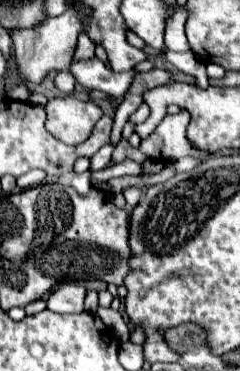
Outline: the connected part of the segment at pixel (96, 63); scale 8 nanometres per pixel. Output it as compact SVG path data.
M91 58L91 60L83 60L83 62L73 62L69 66L71 74L75 76L75 80L79 84L83 84L87 90L101 90L111 94L113 98L123 98L123 94L127 92L131 78L133 78L133 70L129 72L115 72L111 68L107 68L101 60Z

